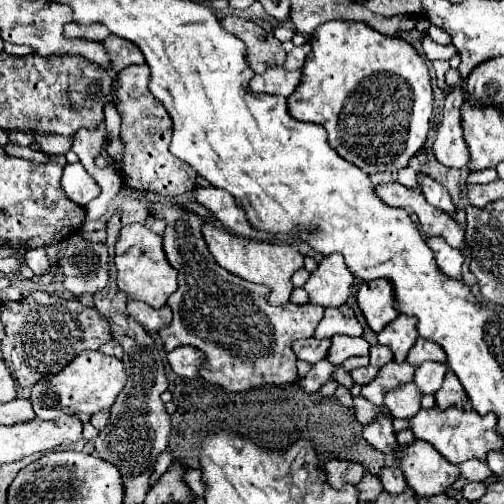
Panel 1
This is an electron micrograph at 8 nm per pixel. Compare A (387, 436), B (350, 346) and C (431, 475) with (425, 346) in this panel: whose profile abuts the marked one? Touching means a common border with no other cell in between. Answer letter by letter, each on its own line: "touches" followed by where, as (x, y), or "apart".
A: apart
B: apart
C: apart

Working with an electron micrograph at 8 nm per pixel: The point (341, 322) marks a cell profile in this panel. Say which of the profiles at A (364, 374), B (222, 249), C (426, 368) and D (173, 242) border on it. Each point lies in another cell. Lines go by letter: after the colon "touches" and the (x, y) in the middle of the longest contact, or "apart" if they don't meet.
A: apart
B: apart
C: apart
D: touches (318, 322)

